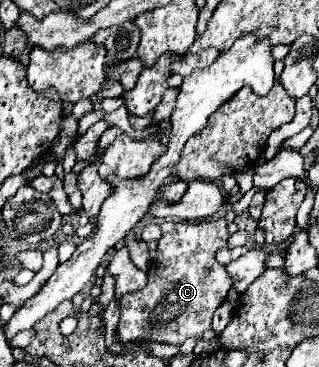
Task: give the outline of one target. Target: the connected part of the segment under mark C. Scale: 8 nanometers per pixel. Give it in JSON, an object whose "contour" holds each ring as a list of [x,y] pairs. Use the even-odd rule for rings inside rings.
{"contour":[[[219,217],[217,221],[203,221],[203,223],[181,223],[181,221],[165,221],[161,223],[163,237],[157,243],[157,257],[153,259],[147,271],[147,287],[135,293],[127,293],[121,299],[121,319],[117,335],[123,343],[127,341],[157,341],[165,345],[181,345],[187,337],[197,337],[211,327],[211,317],[215,309],[223,303],[231,281],[229,273],[223,265],[215,261],[219,249],[227,245],[227,221]]]}

